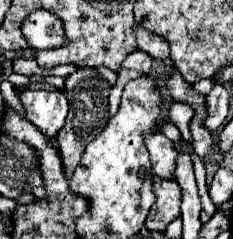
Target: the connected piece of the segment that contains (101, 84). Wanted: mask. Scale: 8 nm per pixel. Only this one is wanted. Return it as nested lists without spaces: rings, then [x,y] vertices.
[[[84,67],[84,69],[76,69],[64,85],[64,93],[68,97],[70,103],[70,111],[68,111],[68,119],[66,125],[60,129],[60,133],[56,135],[56,143],[58,143],[58,155],[62,159],[62,167],[66,177],[74,171],[74,167],[78,165],[78,161],[82,159],[84,147],[104,129],[104,123],[108,123],[110,115],[108,115],[108,95],[110,95],[110,85],[106,81],[100,79],[100,75],[96,73],[96,69]]]

